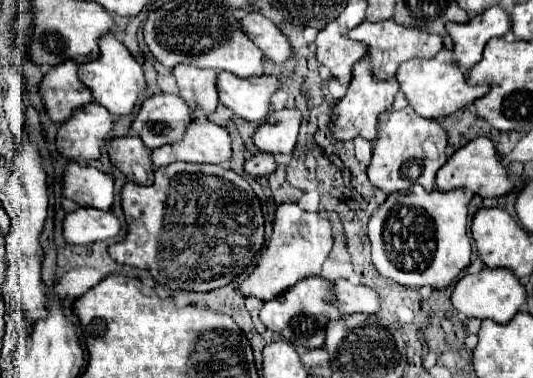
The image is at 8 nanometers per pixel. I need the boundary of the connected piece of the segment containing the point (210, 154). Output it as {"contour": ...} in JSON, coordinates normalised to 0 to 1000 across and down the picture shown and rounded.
{"contour":[[[360,320],[341,373],[304,384],[300,394],[285,394],[281,405],[289,442],[319,437],[326,426],[424,437],[432,415],[435,415],[432,357],[417,331],[405,331],[398,320],[379,325]]]}

